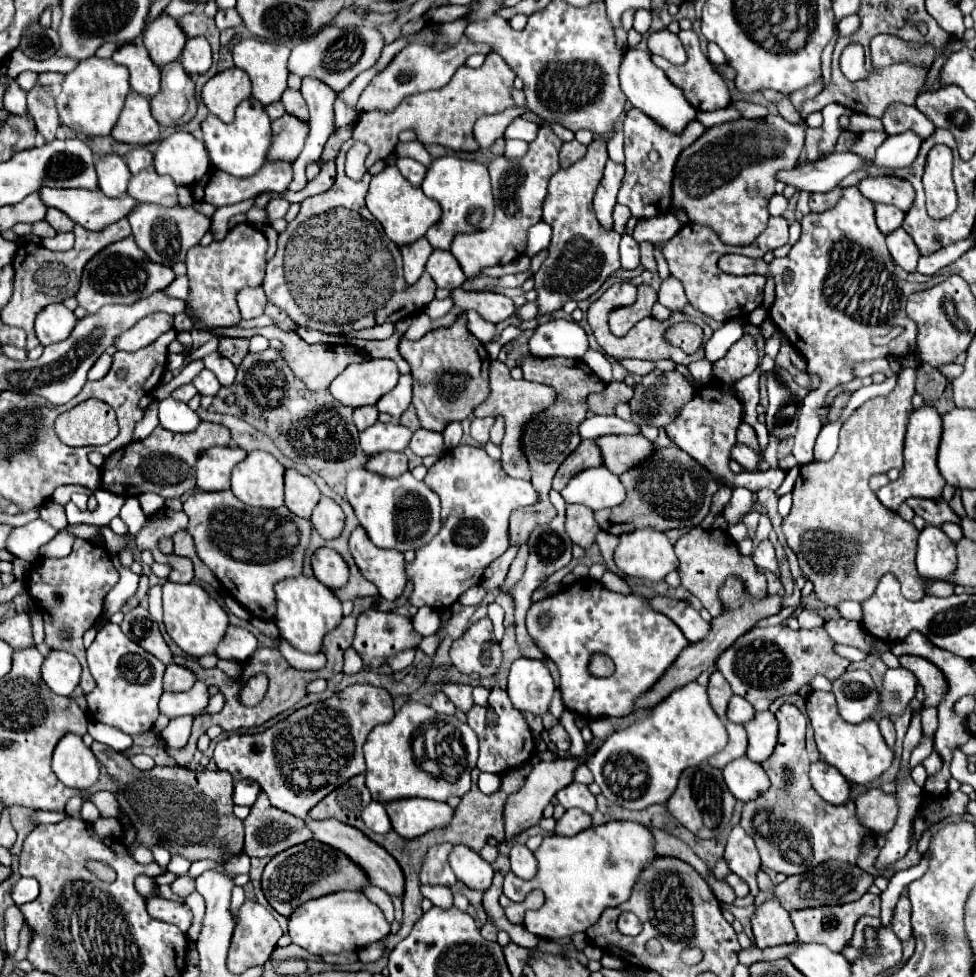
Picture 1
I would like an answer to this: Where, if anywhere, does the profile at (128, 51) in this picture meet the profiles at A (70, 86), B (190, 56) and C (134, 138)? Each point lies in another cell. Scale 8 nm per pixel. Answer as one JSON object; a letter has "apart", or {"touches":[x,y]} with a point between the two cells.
{"A":{"touches":[127,71]},"B":"apart","C":{"touches":[140,93]}}

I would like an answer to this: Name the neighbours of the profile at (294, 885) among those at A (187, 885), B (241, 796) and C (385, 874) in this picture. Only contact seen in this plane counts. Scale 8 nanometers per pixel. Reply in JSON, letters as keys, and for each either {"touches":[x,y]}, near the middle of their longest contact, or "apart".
{"A":"apart","B":"apart","C":{"touches":[344,856]}}

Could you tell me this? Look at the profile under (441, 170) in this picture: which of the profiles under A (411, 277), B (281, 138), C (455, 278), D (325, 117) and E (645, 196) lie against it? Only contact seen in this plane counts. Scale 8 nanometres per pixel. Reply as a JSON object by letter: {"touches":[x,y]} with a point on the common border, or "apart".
{"A":{"touches":[429,242]},"B":"apart","C":{"touches":[442,249]},"D":"apart","E":"apart"}

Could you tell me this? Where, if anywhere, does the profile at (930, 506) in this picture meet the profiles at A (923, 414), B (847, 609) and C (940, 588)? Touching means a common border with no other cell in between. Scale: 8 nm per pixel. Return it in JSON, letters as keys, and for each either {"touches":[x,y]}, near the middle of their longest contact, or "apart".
{"A":{"touches":[921,497]},"B":"apart","C":"apart"}

